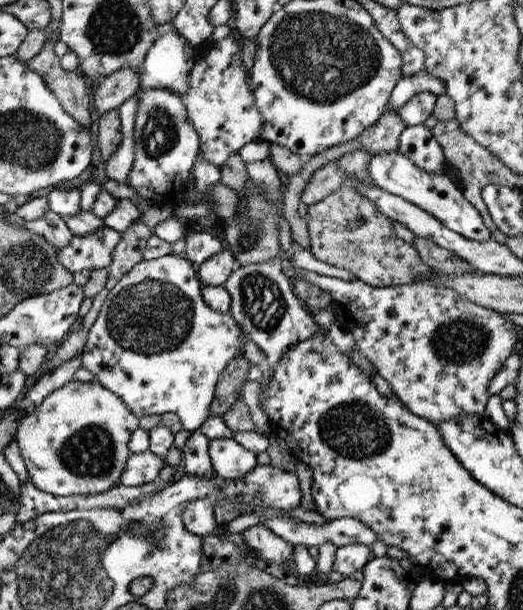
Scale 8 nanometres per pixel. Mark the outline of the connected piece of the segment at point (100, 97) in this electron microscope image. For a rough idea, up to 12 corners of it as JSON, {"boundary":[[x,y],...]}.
{"boundary":[[121,67],[93,93],[97,114],[117,109],[139,86],[138,72]]}

